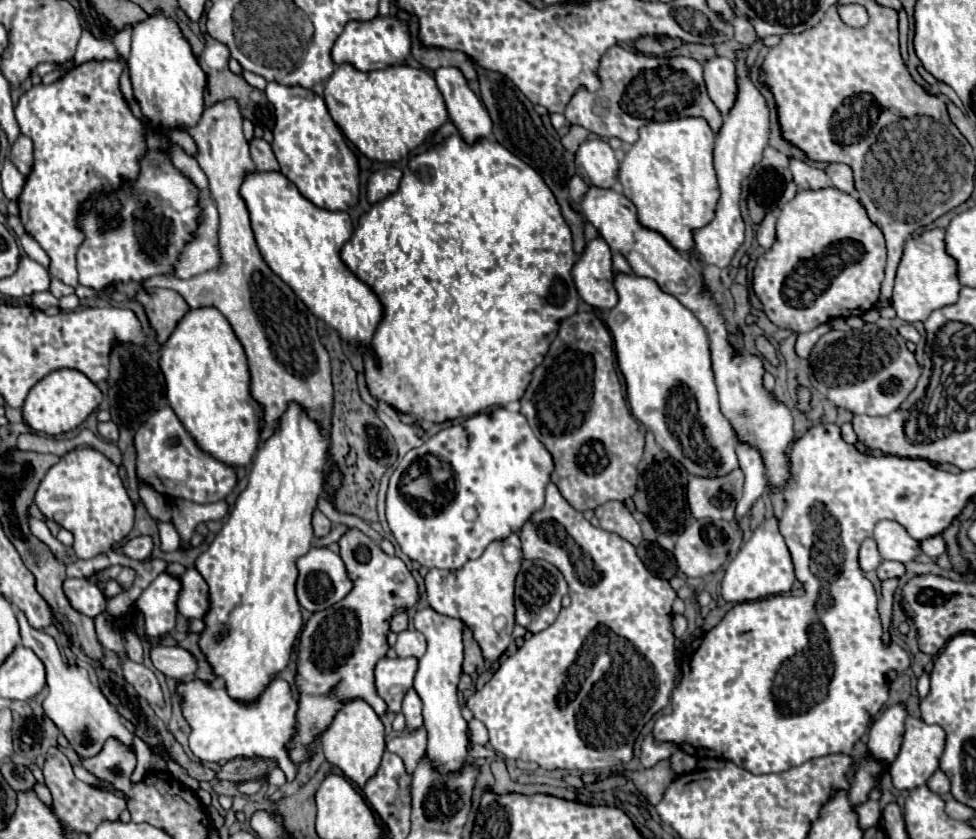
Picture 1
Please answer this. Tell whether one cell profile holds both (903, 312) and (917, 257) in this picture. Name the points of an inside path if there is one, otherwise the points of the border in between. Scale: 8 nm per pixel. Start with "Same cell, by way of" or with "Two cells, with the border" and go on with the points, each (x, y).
Same cell, by way of (906, 305)

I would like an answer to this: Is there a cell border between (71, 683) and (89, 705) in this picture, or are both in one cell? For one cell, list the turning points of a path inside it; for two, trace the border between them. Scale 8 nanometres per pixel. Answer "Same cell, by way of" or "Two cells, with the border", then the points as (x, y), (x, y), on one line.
Same cell, by way of (80, 694)

